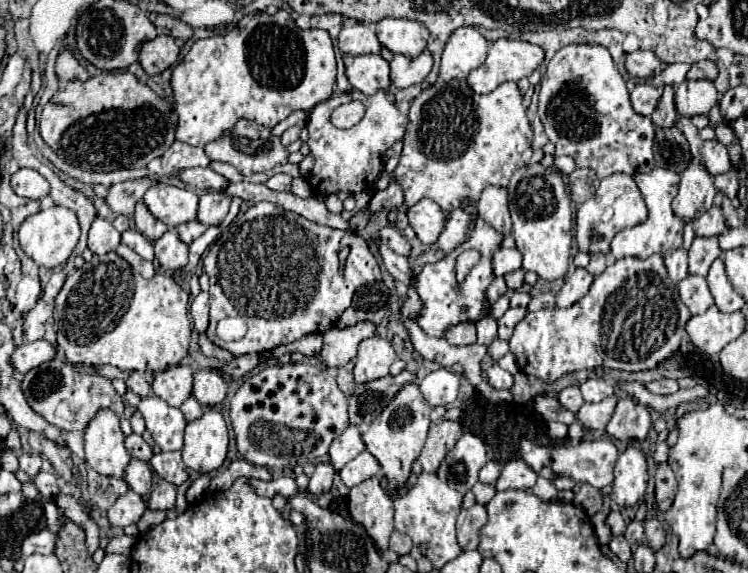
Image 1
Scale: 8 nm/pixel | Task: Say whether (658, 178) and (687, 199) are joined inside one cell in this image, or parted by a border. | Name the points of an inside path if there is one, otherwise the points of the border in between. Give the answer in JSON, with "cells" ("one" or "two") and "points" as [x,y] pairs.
{"cells":"two","points":[[680,174],[678,195],[675,197],[675,199],[673,199],[672,208],[673,211],[677,215],[683,217],[683,219],[687,223]]}

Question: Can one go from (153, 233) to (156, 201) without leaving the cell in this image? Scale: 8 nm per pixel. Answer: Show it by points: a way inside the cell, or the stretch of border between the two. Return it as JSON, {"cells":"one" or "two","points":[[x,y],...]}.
{"cells":"two","points":[[143,200],[145,205],[147,205],[147,209],[159,221],[165,223],[168,228]]}

